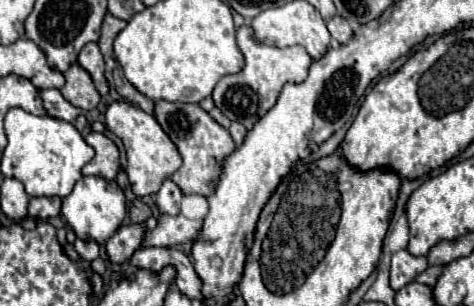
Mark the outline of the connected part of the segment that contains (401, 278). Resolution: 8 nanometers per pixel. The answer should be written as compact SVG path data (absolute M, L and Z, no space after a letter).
M400 250L392 256L392 268L390 268L390 288L400 290L408 282L416 280L420 272L426 270L426 258L424 256L412 256L408 250Z

